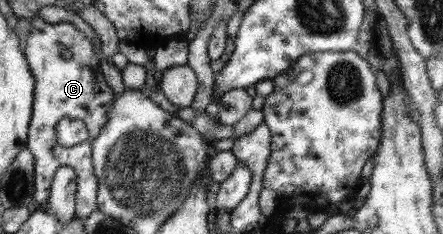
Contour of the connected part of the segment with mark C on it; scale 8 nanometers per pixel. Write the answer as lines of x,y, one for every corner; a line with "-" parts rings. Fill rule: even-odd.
36,16
30,20
30,31
24,35
26,58
29,72
34,78
33,100
31,118
28,126
26,148
34,161
34,180
33,180
33,201
34,206
43,206
50,194
50,187
54,173
60,167
69,167
75,172
76,196
74,200
74,216
77,218
87,218
96,209
97,177
93,174
91,163
91,141
99,135
103,124
107,123
107,111
114,99
114,93
105,83
103,74
100,72
99,59
95,57
91,42
87,40
71,23
46,23
41,17
-
69,48
72,55
69,59
62,59
59,53
61,50
-
67,117
71,120
79,120
85,124
85,129
89,139
79,142
71,148
65,148
57,144
55,138
55,124
59,120

